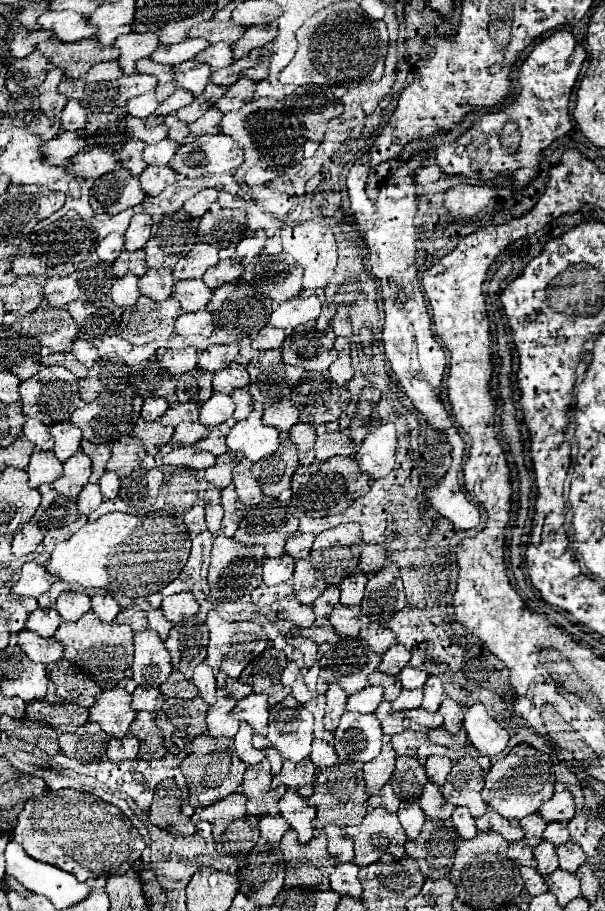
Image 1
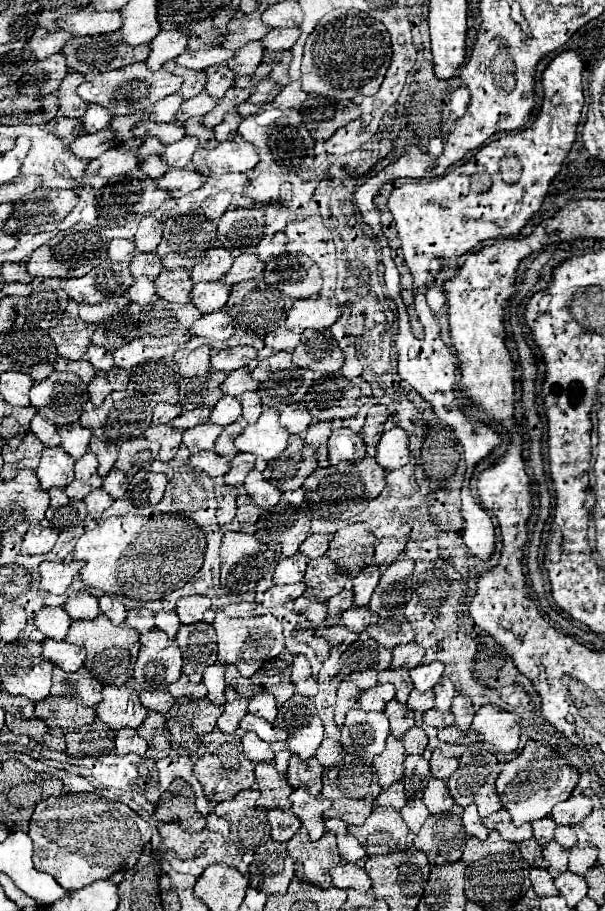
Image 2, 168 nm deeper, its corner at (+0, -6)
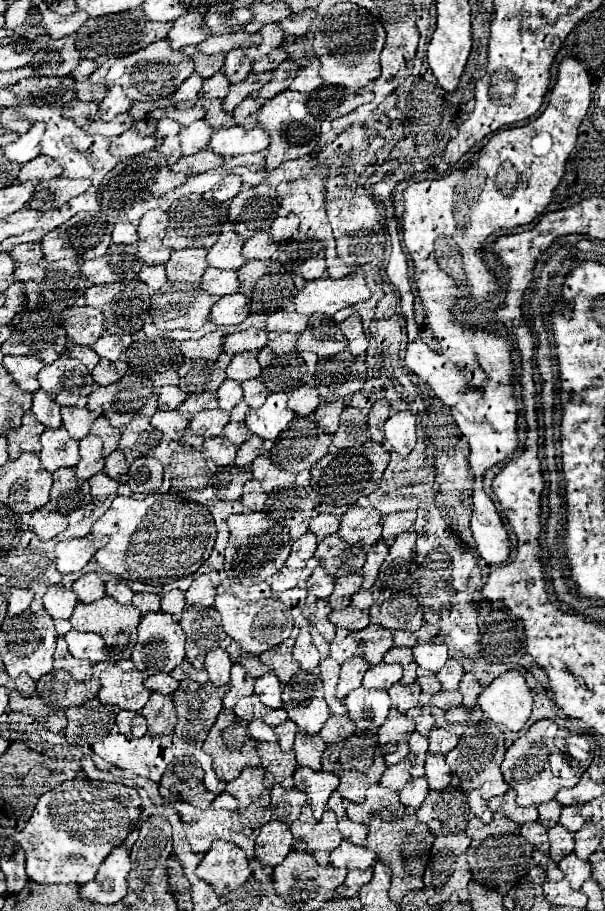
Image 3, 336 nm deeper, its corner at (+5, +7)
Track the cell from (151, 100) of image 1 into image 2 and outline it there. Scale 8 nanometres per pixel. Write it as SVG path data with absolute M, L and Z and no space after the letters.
M171 94L171 96L165 96L161 100L157 100L151 110L149 110L149 118L153 122L173 122L179 106L181 106L183 98L179 94Z

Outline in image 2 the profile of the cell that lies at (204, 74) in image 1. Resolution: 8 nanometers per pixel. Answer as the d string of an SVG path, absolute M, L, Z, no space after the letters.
M225 64L207 68L205 76L207 76L207 82L205 82L203 92L207 92L211 98L221 98L233 86L233 80L235 80L235 74L227 70Z

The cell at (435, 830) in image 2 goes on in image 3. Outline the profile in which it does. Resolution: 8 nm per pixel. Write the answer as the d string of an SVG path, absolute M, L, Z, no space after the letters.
M454 785L442 791L430 791L416 815L432 829L434 835L448 835L460 831L466 833L468 821L472 821L472 811L466 803L466 793L462 789L454 789Z

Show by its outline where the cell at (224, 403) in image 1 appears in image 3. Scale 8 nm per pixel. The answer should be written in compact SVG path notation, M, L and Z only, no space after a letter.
M226 379L226 381L220 385L220 389L216 391L216 395L218 395L220 407L226 409L226 411L230 411L230 409L242 399L242 387L240 387L240 383L236 383L236 381L232 381L232 379Z

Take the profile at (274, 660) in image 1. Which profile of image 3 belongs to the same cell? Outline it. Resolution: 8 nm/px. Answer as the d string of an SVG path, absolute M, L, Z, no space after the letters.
M290 637L282 645L272 647L270 651L264 651L260 655L260 661L270 665L282 683L288 683L290 677L300 669L300 665L296 665L296 661L292 659L292 647L294 647L294 639Z

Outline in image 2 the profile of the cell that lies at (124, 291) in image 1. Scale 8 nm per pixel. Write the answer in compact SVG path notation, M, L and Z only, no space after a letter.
M141 276L141 278L135 278L133 280L133 286L129 286L129 290L125 292L125 296L133 298L133 302L137 306L145 306L149 302L153 302L157 298L155 294L155 286L153 286L153 280Z

